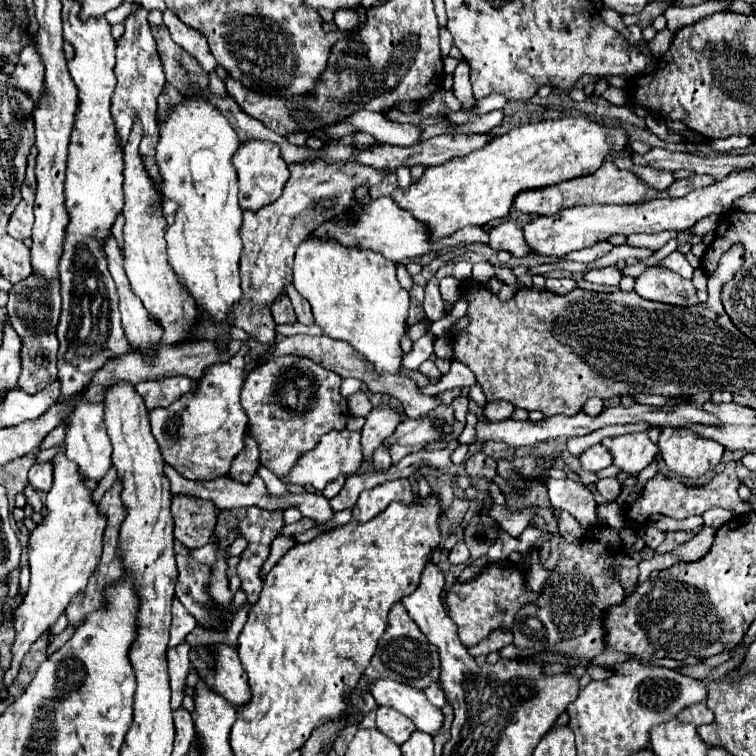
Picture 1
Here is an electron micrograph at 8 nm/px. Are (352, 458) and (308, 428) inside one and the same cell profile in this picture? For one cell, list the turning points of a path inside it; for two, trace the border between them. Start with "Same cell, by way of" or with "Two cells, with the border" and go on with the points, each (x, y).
Two cells, with the border (282, 479), (292, 471), (296, 462), (306, 452), (313, 450), (319, 444), (324, 434), (334, 430), (346, 429)

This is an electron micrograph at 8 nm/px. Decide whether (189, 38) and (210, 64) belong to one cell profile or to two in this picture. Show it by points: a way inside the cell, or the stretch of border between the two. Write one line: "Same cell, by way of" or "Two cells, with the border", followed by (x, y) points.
Same cell, by way of (199, 54)

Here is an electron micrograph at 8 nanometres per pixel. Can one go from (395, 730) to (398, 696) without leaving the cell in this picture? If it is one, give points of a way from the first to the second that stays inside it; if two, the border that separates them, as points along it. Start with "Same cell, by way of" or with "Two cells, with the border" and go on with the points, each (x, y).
Two cells, with the border (379, 707), (389, 706), (390, 708), (393, 708), (394, 710), (401, 712), (405, 717), (408, 717), (414, 723), (415, 730)

